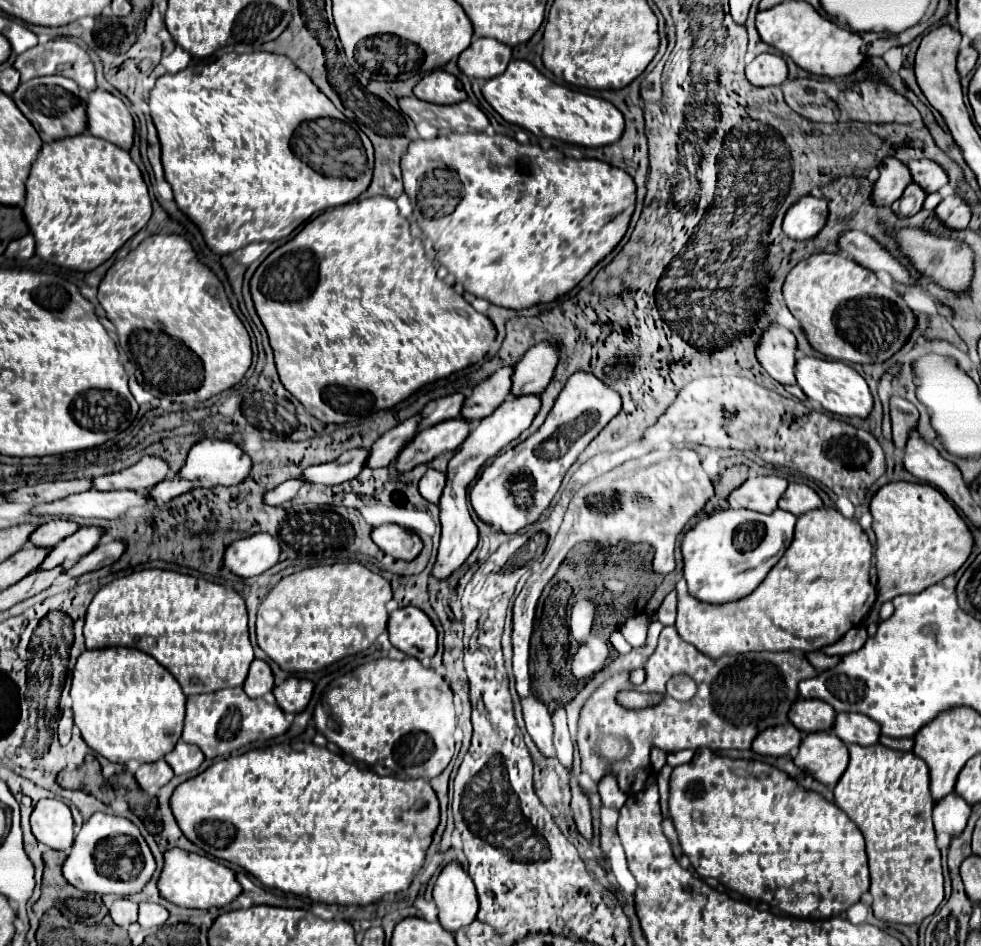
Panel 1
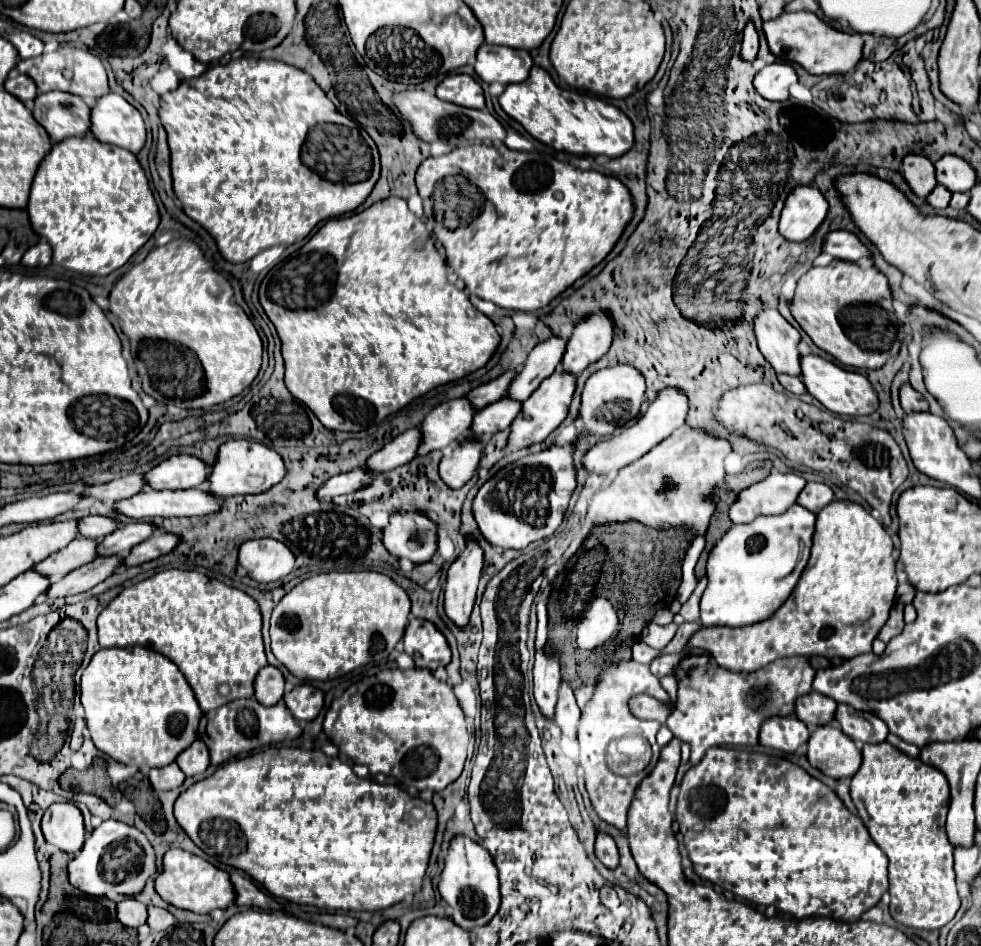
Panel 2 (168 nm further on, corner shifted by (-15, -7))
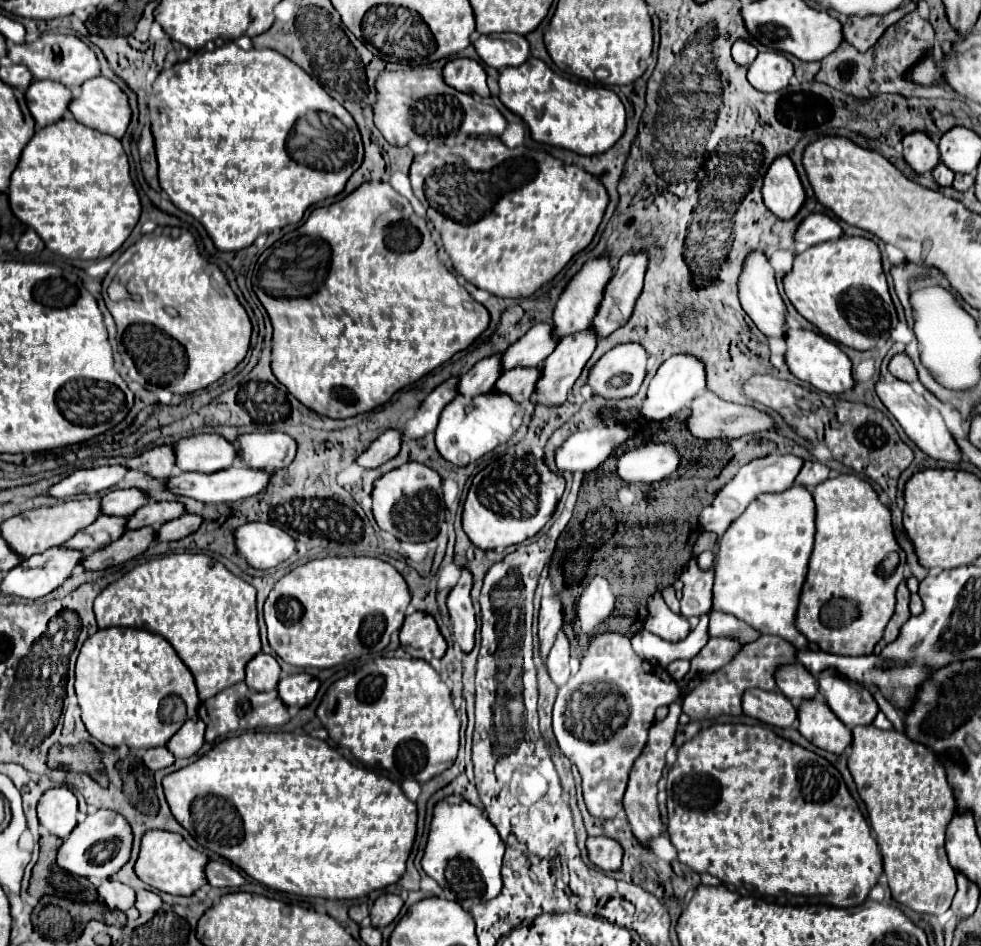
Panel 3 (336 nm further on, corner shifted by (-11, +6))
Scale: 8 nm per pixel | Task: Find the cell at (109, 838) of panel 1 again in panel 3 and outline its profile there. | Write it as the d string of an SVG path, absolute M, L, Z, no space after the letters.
M99 809L97 813L87 815L85 821L77 823L71 835L63 841L57 853L57 865L69 871L71 875L107 879L129 861L131 843L133 843L133 833L129 823L115 811Z

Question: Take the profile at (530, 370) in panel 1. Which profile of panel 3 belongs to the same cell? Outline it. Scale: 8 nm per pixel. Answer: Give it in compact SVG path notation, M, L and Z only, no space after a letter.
M645 251L627 253L619 259L617 273L607 285L599 315L591 323L591 327L595 325L595 331L599 331L599 337L611 335L615 329L623 327L629 321L635 301L643 291L643 277L647 265L649 257Z

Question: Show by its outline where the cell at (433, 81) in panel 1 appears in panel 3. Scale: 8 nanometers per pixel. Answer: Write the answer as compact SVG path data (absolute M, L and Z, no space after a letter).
M455 57L443 69L445 83L463 93L475 93L479 97L489 97L485 69L479 61Z

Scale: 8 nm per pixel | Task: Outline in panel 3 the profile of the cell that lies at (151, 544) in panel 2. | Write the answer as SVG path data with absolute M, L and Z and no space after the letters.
M185 513L179 519L173 519L169 523L165 523L159 531L157 537L163 541L175 541L175 539L183 539L191 533L195 533L203 523L203 517L195 515L195 513Z

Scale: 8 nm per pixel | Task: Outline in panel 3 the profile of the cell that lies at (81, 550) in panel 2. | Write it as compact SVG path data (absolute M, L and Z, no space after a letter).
M101 515L91 527L79 531L79 535L75 535L75 539L71 539L71 543L63 547L79 547L79 551L87 551L87 555L91 555L91 551L95 553L103 549L105 545L119 539L125 531L127 531L127 517Z

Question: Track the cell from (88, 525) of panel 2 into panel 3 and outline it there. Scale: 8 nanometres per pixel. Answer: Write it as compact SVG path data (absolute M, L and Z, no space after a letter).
M115 489L103 497L103 513L105 515L133 515L139 507L147 503L147 493L141 489Z

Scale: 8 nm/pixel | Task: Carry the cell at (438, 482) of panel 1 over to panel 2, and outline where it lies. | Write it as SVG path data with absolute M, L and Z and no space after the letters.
M463 440L459 442L453 452L441 460L439 476L449 488L461 488L473 476L479 458L483 454L483 444L479 446L477 440Z

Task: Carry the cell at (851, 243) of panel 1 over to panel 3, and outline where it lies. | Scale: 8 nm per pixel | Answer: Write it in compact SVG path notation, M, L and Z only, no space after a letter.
M809 213L795 229L795 243L805 245L805 247L813 247L817 243L823 241L831 241L831 239L839 239L843 235L841 227L837 225L837 221L833 221L831 217L823 215L823 213Z

